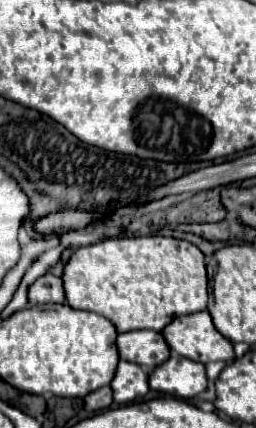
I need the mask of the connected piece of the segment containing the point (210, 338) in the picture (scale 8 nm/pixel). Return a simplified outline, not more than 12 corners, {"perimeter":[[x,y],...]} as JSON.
{"perimeter":[[208,312],[162,330],[172,352],[194,362],[234,360],[232,342]]}

